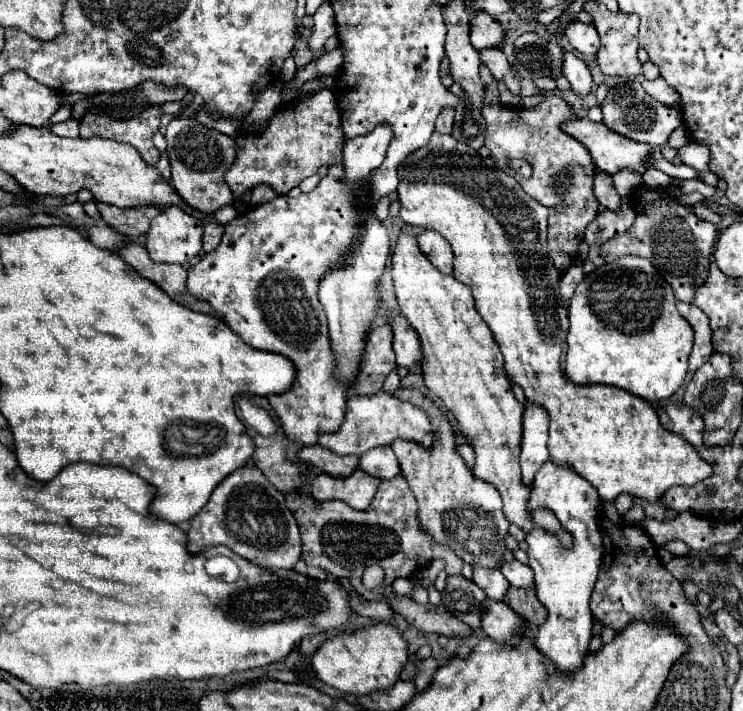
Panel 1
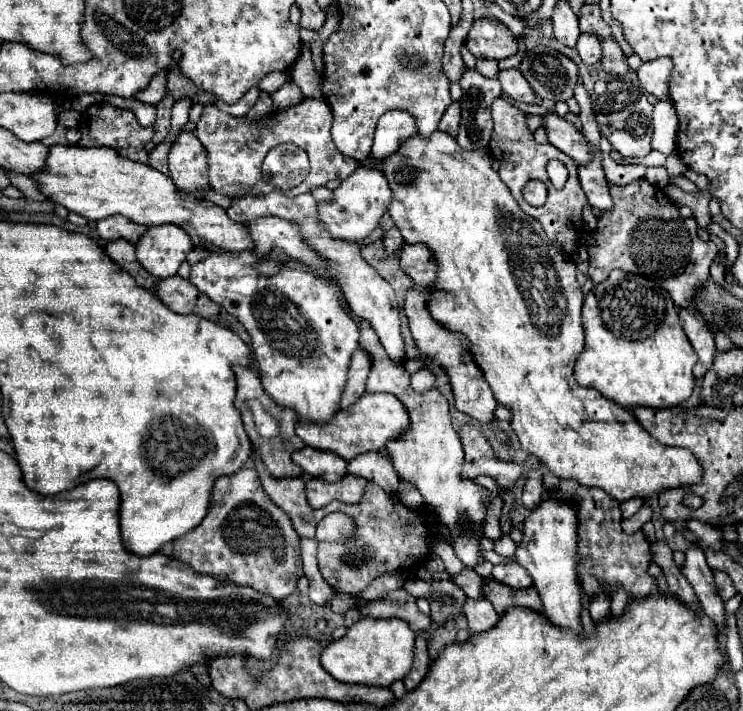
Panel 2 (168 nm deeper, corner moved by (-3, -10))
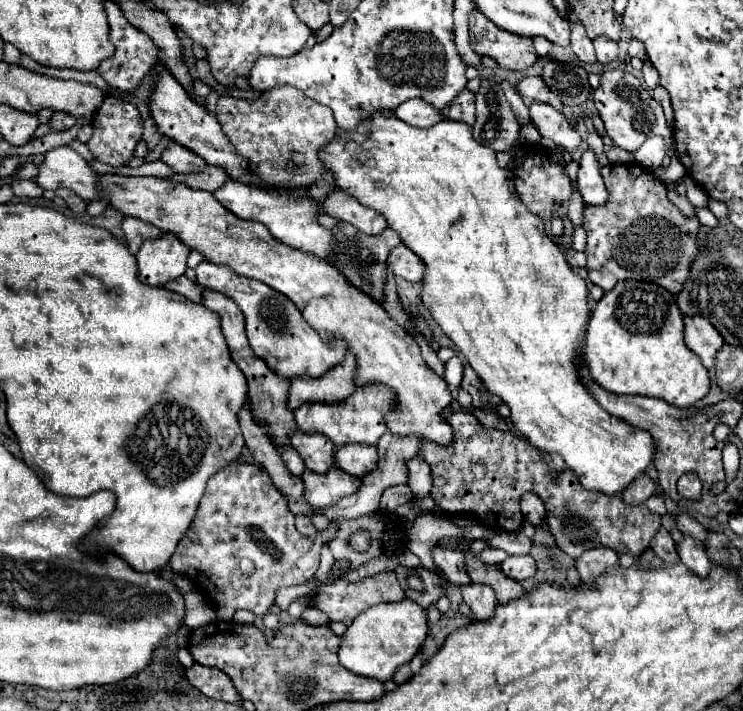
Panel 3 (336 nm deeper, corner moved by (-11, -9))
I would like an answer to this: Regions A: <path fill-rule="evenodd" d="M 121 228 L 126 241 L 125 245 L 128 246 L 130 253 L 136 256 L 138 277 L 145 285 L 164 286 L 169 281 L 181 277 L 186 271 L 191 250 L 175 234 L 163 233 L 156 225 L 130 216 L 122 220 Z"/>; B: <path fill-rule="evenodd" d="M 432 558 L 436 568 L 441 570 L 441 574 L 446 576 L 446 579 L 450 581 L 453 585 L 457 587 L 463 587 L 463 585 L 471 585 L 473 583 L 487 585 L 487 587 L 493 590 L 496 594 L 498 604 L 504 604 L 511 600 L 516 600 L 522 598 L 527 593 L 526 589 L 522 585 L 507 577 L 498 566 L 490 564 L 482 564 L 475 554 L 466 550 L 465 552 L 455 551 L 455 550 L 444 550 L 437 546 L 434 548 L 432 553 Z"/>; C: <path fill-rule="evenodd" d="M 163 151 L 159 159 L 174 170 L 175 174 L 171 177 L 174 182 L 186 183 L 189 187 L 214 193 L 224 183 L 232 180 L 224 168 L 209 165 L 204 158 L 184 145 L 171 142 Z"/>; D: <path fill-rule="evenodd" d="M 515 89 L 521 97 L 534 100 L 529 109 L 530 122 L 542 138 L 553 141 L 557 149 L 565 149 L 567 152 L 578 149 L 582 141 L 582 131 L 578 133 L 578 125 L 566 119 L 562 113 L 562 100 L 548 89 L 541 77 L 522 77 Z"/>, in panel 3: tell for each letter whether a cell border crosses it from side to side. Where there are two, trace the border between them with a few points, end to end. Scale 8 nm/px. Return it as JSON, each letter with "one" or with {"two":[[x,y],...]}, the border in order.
{"A":{"two":[[162,234],[147,238],[135,253]]},"B":{"two":[[465,552],[465,569],[473,582]]},"C":{"two":[[208,165],[198,172],[175,174]]},"D":{"two":[[534,102],[545,102],[561,112]]}}

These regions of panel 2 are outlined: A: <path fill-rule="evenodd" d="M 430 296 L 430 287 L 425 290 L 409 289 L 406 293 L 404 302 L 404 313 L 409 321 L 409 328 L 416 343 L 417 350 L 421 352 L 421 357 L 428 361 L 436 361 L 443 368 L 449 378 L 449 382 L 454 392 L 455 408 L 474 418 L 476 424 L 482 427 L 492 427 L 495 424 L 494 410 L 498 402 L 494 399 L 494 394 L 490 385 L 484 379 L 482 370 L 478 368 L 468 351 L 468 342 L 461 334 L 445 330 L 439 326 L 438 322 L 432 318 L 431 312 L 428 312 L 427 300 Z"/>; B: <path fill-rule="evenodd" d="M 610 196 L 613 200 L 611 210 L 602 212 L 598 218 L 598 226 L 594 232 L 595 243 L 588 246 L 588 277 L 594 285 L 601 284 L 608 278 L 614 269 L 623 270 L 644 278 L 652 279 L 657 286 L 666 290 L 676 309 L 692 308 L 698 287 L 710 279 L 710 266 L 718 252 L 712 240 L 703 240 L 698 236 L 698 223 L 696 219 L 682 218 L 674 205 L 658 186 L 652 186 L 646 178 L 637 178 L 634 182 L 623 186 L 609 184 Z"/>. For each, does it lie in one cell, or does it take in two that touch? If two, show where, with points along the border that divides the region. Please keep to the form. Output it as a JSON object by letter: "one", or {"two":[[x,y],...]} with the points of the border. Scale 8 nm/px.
{"A":"one","B":"one"}

